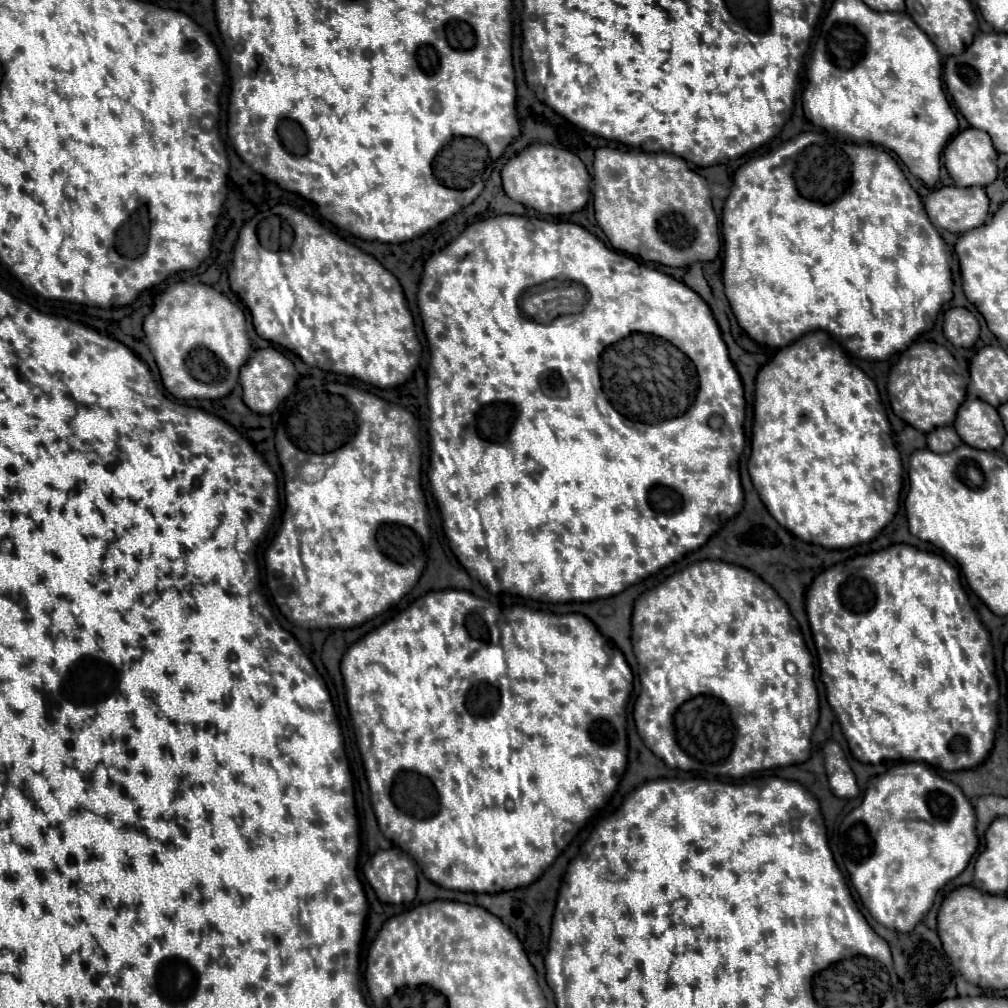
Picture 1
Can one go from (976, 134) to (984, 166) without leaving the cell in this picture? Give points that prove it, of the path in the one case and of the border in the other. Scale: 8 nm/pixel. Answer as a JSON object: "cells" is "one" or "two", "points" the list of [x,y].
{"cells":"one","points":[[979,164]]}

